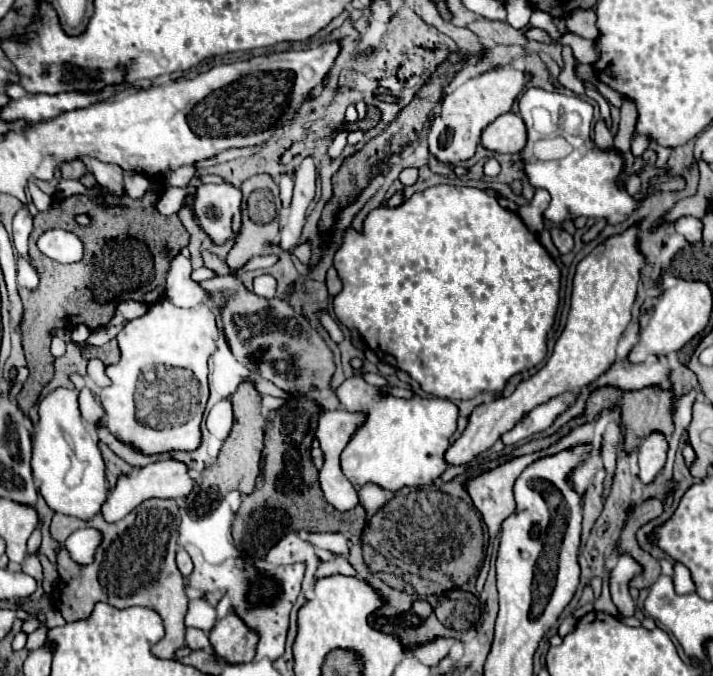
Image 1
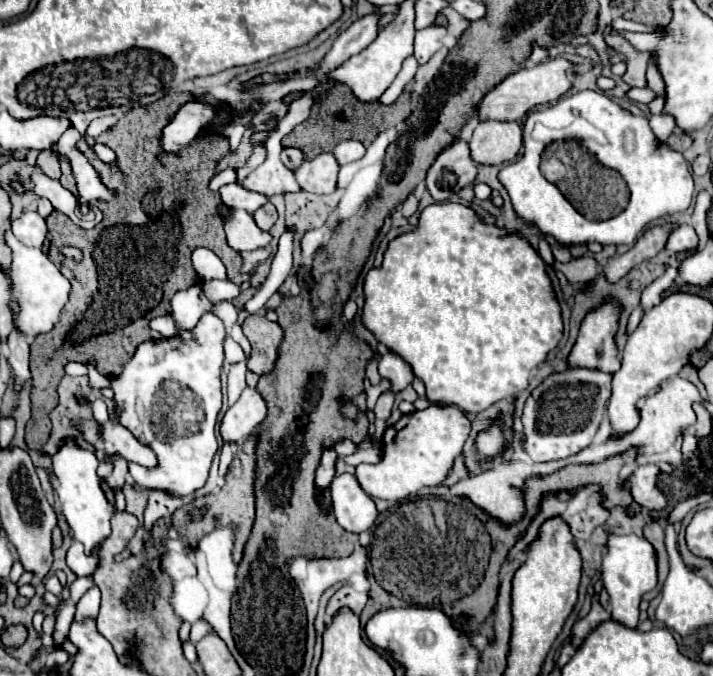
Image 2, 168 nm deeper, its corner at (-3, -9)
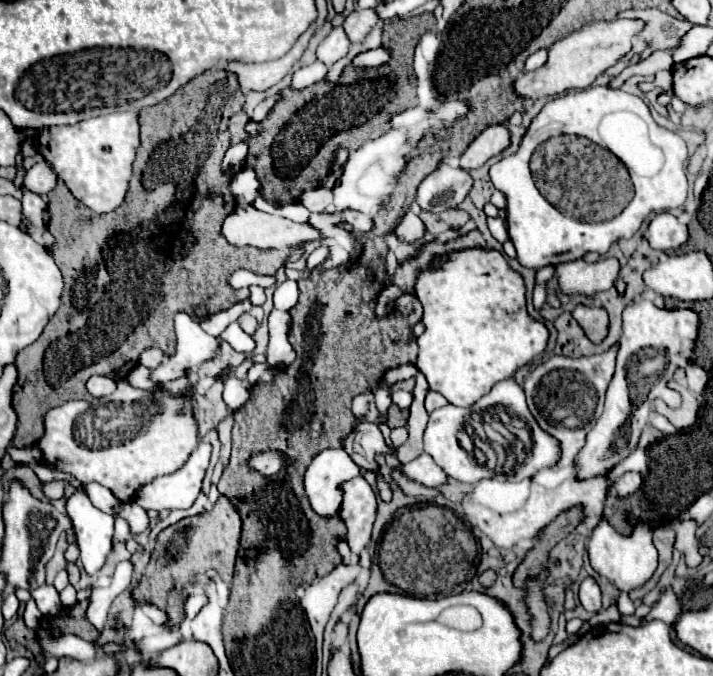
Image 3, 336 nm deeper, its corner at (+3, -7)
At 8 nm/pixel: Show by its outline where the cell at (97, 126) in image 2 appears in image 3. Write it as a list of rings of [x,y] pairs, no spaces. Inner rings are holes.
[[[114,112],[78,122],[74,126],[42,128],[34,146],[64,180],[72,196],[94,212],[112,212],[124,202],[138,140],[138,112]]]

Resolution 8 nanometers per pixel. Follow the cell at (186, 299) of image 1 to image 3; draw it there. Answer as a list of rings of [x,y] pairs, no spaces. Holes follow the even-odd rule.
[[[186,312],[174,314],[176,334],[178,334],[178,350],[168,362],[160,364],[152,370],[152,380],[174,380],[186,368],[198,368],[204,360],[216,354],[218,342],[214,336],[208,336],[196,320],[192,320]]]

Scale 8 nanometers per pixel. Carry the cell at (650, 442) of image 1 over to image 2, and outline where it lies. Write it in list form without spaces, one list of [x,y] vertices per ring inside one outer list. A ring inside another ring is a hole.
[[[644,464],[634,470],[630,476],[630,494],[634,502],[638,502],[646,510],[662,510],[666,508],[666,498],[656,486],[660,470],[654,464]]]

